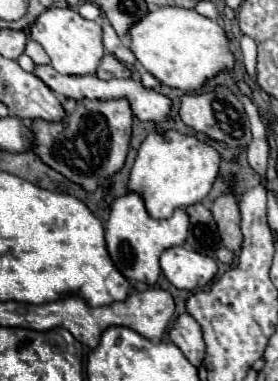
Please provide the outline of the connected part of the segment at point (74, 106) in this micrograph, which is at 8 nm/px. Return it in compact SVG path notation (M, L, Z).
M73 100L63 102L67 112L63 122L33 120L35 134L35 154L53 170L61 172L71 182L93 192L99 182L115 174L127 156L133 112L127 100Z

